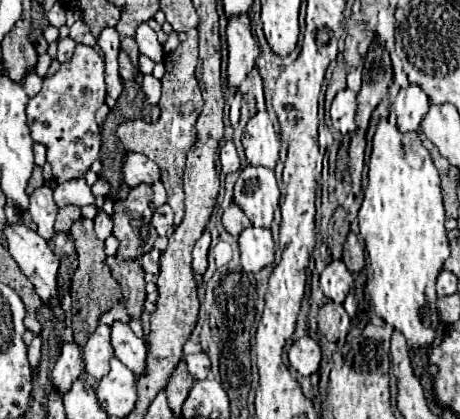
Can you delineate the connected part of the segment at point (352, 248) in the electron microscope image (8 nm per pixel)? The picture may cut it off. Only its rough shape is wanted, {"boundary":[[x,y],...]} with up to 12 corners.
{"boundary":[[353,232],[347,236],[347,268],[359,272],[365,266],[365,248]]}

